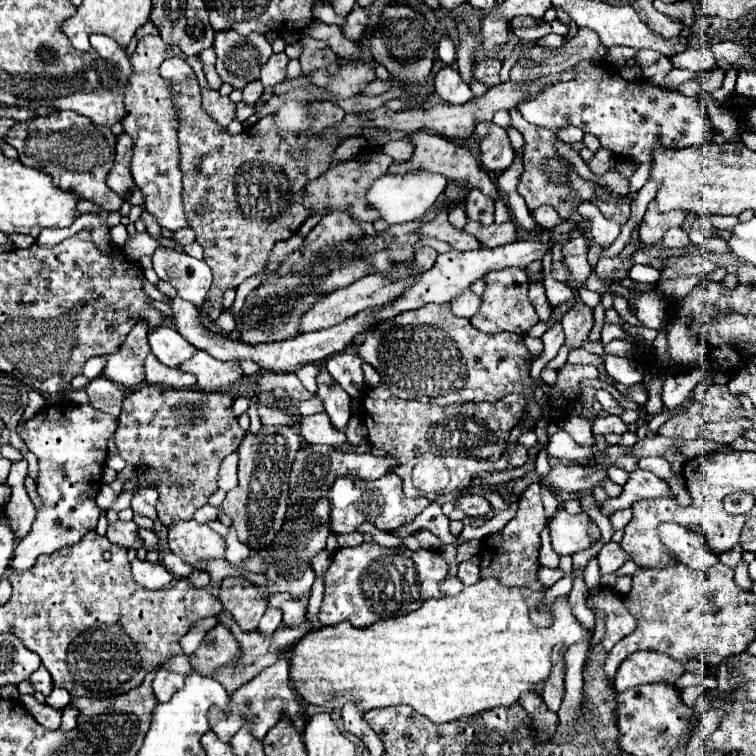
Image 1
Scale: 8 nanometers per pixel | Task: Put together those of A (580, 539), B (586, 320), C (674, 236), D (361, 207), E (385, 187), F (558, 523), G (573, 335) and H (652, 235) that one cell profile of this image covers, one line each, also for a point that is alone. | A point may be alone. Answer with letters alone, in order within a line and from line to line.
A F
B G
C
D
E
H

